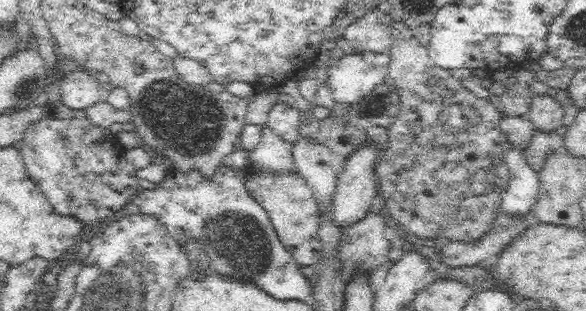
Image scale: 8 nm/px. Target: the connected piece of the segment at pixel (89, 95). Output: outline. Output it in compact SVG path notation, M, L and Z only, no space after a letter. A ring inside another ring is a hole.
M83 69L64 78L59 87L64 106L75 112L87 110L105 96L105 87L98 83L96 76L86 74Z

